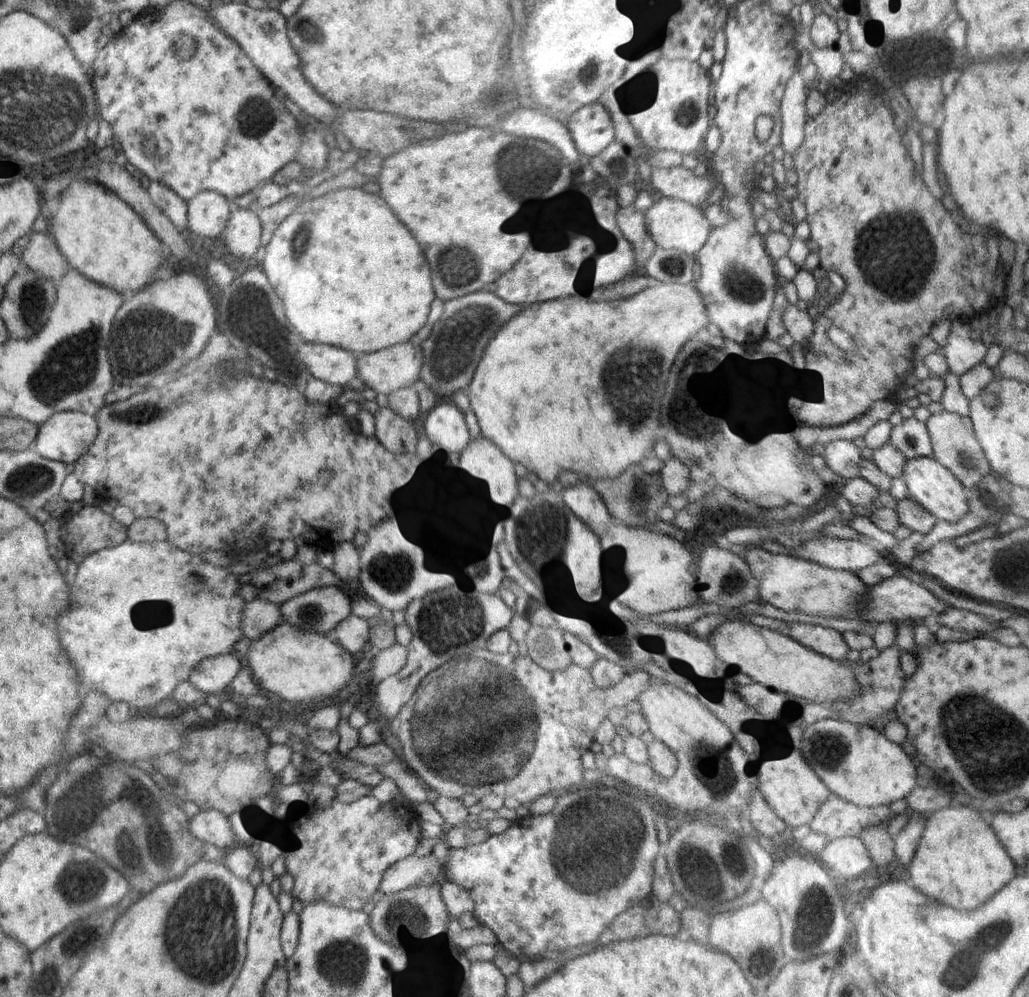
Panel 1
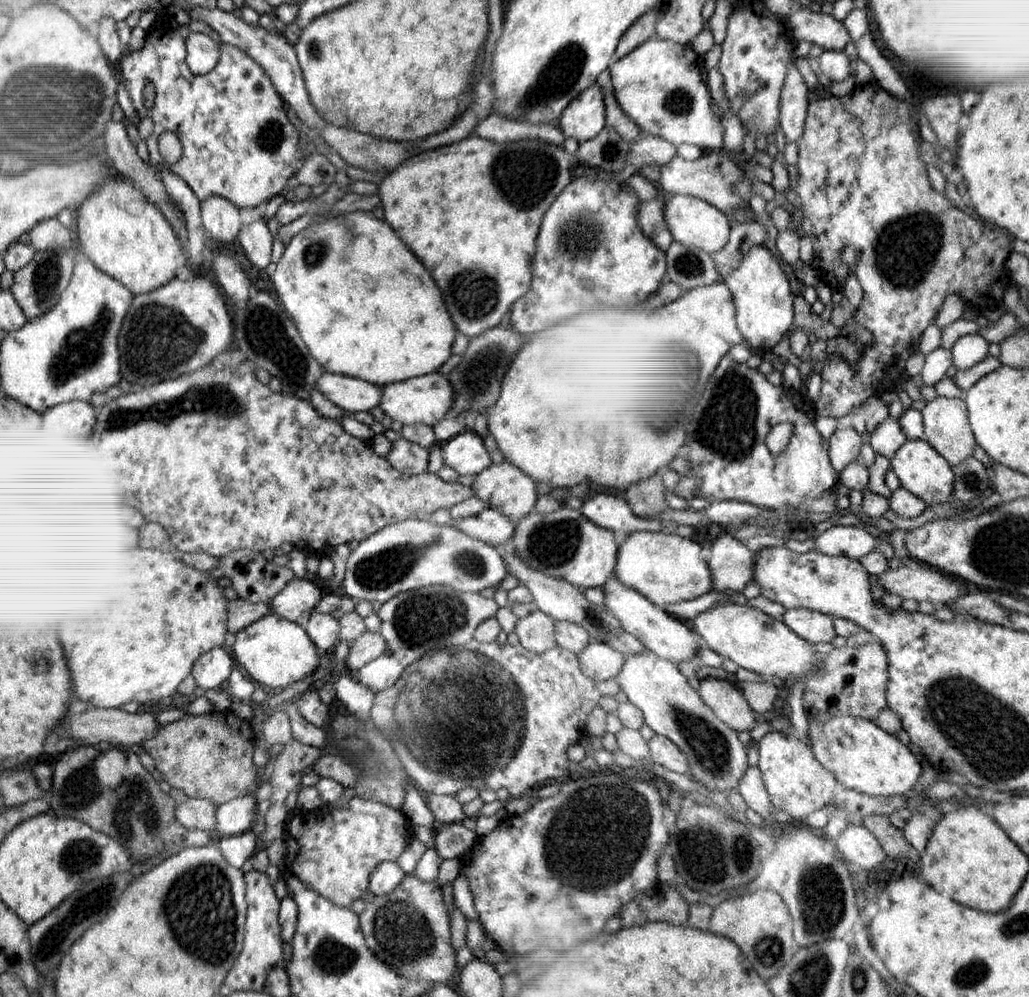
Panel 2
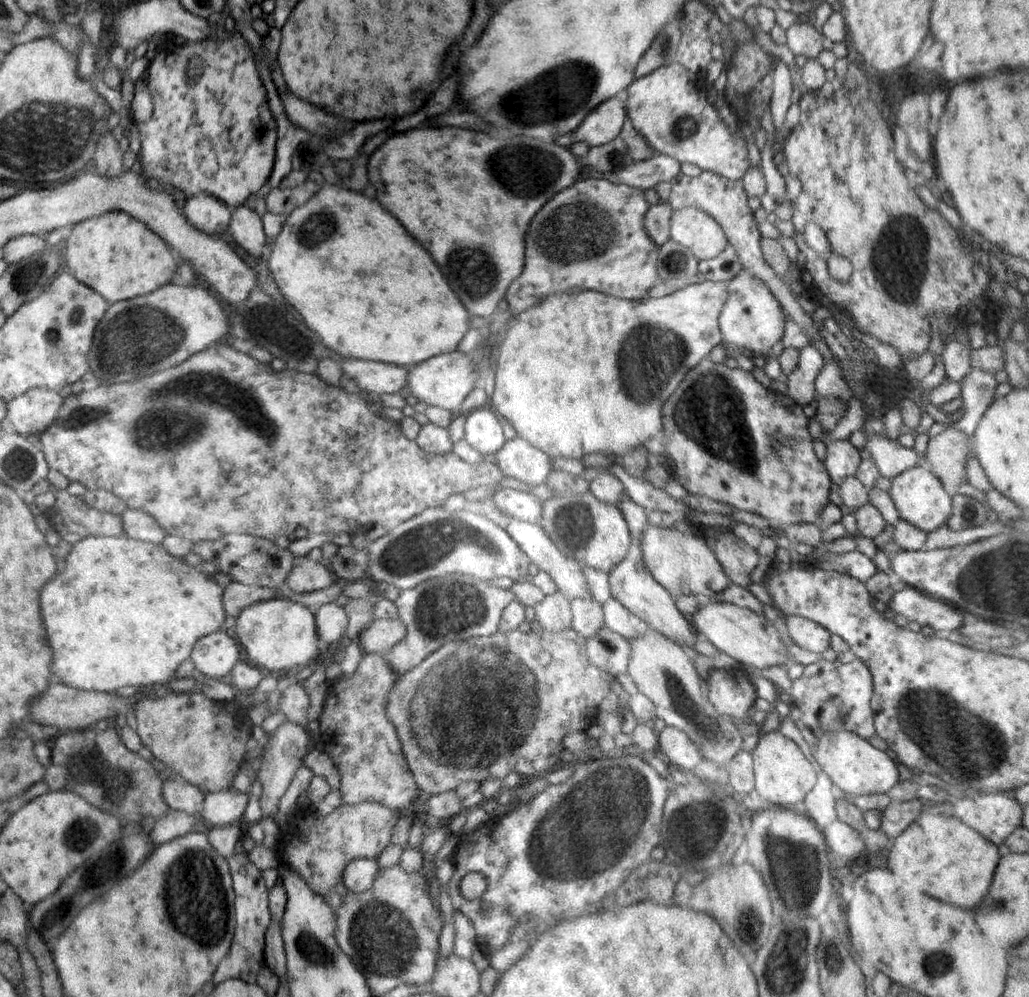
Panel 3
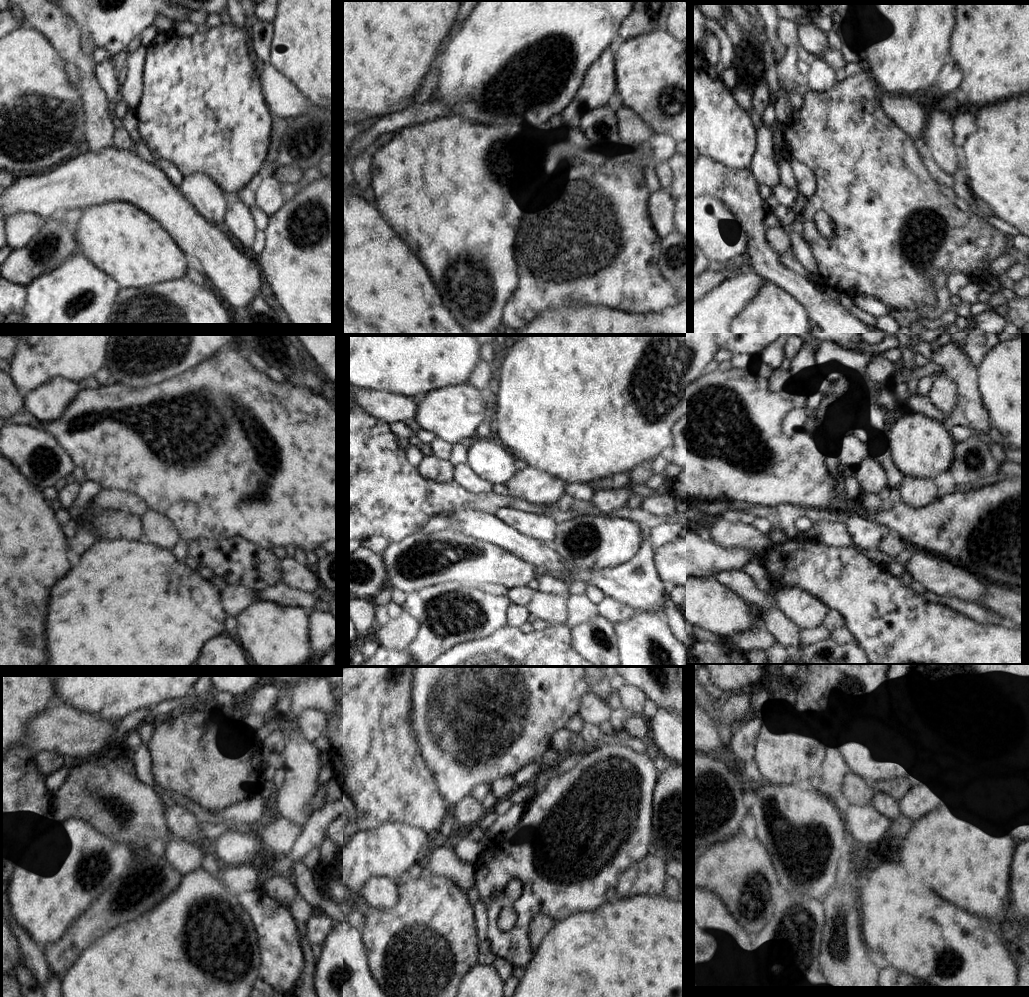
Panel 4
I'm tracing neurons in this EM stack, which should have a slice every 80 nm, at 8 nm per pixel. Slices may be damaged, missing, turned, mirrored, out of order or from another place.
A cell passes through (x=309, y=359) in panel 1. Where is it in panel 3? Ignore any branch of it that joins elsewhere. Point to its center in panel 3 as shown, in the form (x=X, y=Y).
(x=381, y=379)

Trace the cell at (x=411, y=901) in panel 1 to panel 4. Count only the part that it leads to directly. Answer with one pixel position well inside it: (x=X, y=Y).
(x=422, y=950)

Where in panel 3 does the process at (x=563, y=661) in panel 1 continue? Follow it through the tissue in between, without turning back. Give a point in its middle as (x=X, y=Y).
(x=555, y=614)

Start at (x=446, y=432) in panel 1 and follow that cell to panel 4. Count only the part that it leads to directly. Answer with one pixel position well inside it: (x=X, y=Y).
(x=493, y=463)

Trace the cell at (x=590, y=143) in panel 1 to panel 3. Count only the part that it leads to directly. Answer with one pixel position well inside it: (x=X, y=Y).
(x=602, y=126)

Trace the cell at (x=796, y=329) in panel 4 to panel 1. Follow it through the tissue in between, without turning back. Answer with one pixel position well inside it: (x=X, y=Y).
(x=761, y=58)

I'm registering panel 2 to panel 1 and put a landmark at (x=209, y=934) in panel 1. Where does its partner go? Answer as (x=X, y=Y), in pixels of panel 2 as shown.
(x=206, y=919)

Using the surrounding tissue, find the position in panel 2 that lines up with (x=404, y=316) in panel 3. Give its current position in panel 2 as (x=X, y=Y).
(x=398, y=336)

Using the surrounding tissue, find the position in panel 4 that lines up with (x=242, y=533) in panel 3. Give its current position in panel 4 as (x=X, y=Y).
(x=242, y=538)

